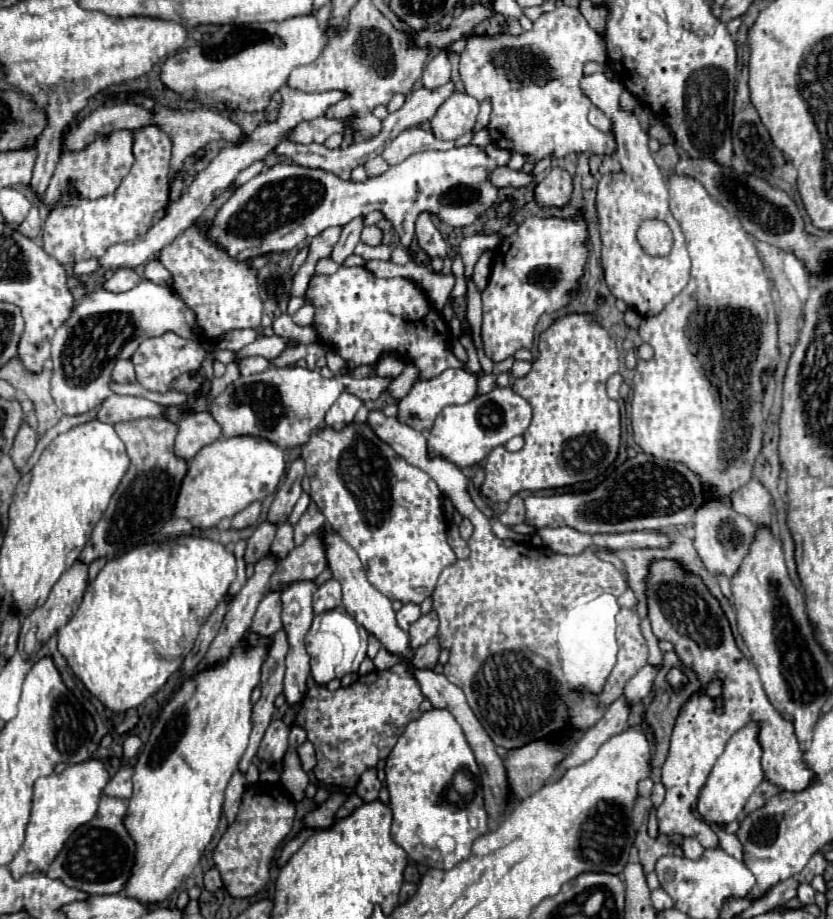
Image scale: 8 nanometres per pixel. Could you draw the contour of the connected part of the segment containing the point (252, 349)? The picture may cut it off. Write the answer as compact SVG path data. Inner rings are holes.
M273 334L271 338L257 338L255 342L247 344L241 352L239 352L239 358L245 358L245 356L263 356L267 360L273 360L277 358L283 350L287 348L293 348L295 344L287 338L281 338L277 334Z

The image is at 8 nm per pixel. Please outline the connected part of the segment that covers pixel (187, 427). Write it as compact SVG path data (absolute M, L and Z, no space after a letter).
M209 412L193 414L177 424L175 454L183 460L191 460L203 446L221 438L221 426L213 420Z

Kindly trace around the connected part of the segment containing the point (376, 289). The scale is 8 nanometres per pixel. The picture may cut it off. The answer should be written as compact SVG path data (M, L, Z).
M341 266L331 276L315 274L309 282L305 298L309 302L313 302L313 306L315 306L313 324L315 324L315 330L319 332L321 344L335 350L347 362L349 370L353 370L355 366L361 366L361 364L375 366L375 362L385 352L397 354L405 362L411 360L419 370L419 378L423 378L423 380L435 378L447 368L465 368L465 364L461 360L457 360L455 354L451 352L449 324L445 322L441 312L435 310L435 306L431 304L427 294L411 278L377 278L373 272L369 272L363 266L355 266L355 268Z

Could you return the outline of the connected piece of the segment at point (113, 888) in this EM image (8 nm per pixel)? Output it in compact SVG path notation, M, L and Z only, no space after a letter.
M103 794L95 818L79 826L69 836L67 844L63 846L59 856L51 862L45 874L51 876L53 880L61 880L69 888L77 888L87 894L119 894L131 876L135 852L135 844L123 826L125 814L127 814L127 800Z

